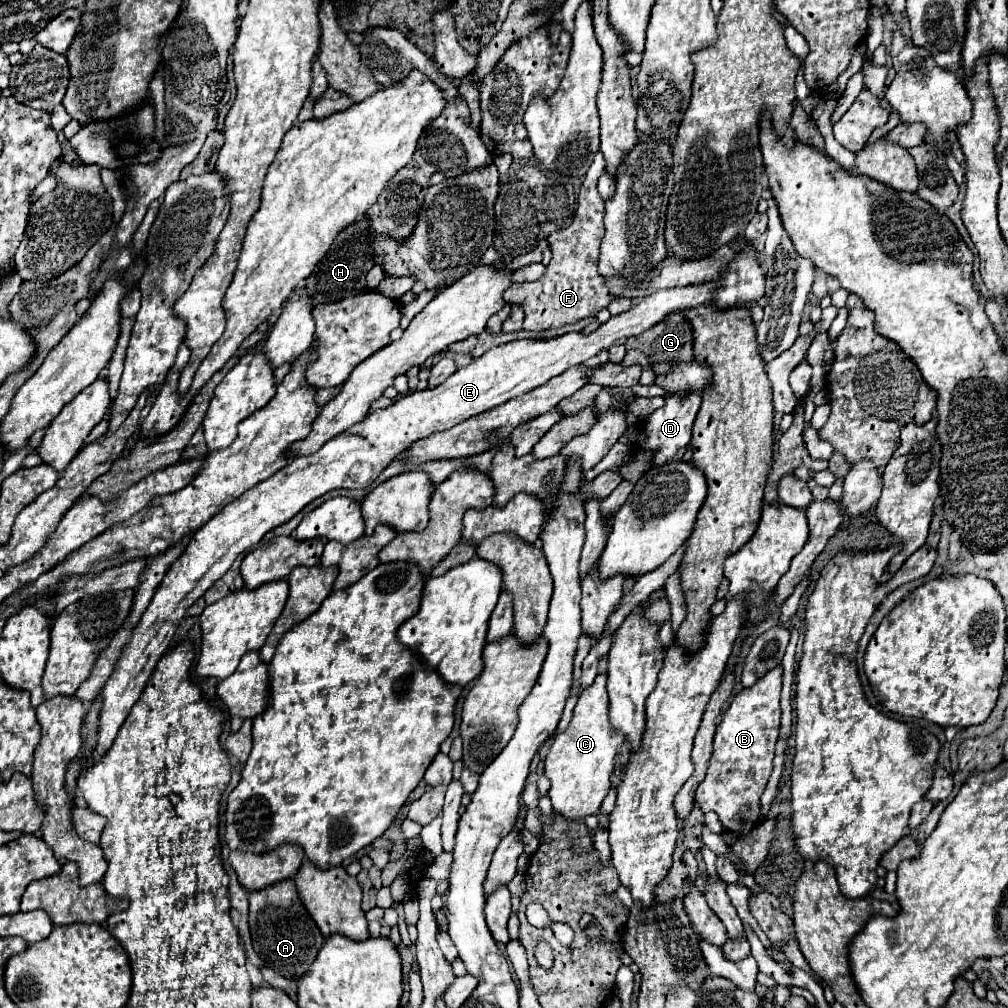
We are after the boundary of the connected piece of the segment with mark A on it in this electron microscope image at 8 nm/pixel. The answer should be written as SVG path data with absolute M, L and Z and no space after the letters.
M286 879L250 893L250 933L254 951L266 967L278 971L286 979L300 979L316 959L324 937L302 905L294 879Z

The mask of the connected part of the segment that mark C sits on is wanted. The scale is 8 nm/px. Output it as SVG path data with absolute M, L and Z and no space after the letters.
M606 673L596 675L596 681L580 695L568 729L554 735L552 747L544 761L544 775L552 781L552 787L548 791L552 807L570 821L580 821L588 815L598 813L602 799L610 791L610 775L614 771L616 753L624 743L624 735L610 729L606 677Z

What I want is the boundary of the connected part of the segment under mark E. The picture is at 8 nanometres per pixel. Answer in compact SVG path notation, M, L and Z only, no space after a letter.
M714 281L706 285L662 289L658 293L652 293L650 297L644 297L630 311L612 317L608 323L600 325L592 335L566 333L562 337L546 339L546 341L526 339L526 341L512 341L494 347L480 359L474 359L470 365L460 367L452 377L448 377L436 389L414 391L408 397L396 399L386 409L370 411L360 423L352 425L346 433L334 437L334 441L328 441L314 455L292 459L290 465L286 465L286 469L280 469L274 477L270 477L270 481L262 481L262 485L254 485L254 489L248 489L246 493L242 493L242 497L226 505L226 509L216 513L206 525L198 529L198 533L192 535L188 547L184 549L180 559L172 563L164 581L156 589L156 595L148 605L146 613L142 615L140 625L134 629L130 643L122 651L122 657L118 659L114 673L110 675L100 695L96 697L98 701L104 703L100 713L98 747L94 749L94 755L90 759L82 761L78 757L76 761L72 761L66 773L66 791L74 795L76 779L82 765L98 761L110 749L120 725L124 723L130 709L142 695L142 689L150 679L158 659L168 651L170 641L186 609L194 605L230 569L230 565L240 553L256 545L270 529L290 521L308 503L312 503L314 499L322 497L332 489L370 487L374 479L414 441L424 439L438 431L446 431L474 417L476 413L484 413L492 407L506 403L510 397L518 397L534 387L540 387L552 377L564 373L568 367L580 365L586 359L598 355L602 349L608 349L614 343L624 343L632 335L642 335L646 329L662 321L668 313L686 311L698 305L712 303L714 295L716 295Z

